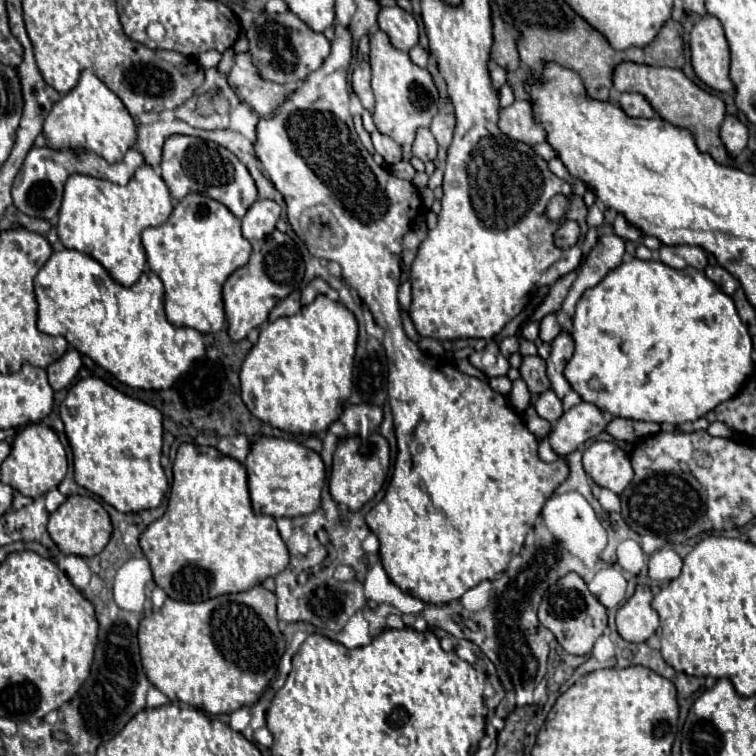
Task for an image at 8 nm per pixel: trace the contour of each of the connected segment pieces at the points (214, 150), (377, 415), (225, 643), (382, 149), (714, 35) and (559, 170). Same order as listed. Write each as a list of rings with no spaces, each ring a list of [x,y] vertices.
[[[172,135],[170,139],[166,139],[164,153],[162,153],[162,179],[176,201],[196,191],[220,201],[238,219],[242,219],[244,213],[250,209],[250,205],[258,199],[254,179],[250,177],[248,169],[238,161],[238,157],[216,143],[198,137]]]
[[[350,405],[348,409],[344,409],[342,413],[342,423],[344,423],[344,435],[358,435],[358,437],[366,437],[370,433],[374,433],[380,423],[382,423],[382,407],[378,405]]]
[[[256,585],[244,593],[222,595],[202,603],[186,603],[168,597],[158,611],[152,611],[152,615],[140,621],[138,645],[148,681],[158,687],[170,701],[198,707],[208,715],[220,715],[254,705],[258,701],[264,687],[276,675],[276,667],[286,643],[278,629],[274,593],[262,585]]]
[[[378,129],[372,133],[372,143],[374,143],[376,153],[380,153],[388,165],[394,165],[402,159],[400,145],[394,143],[394,139],[390,139],[388,135],[382,135]]]
[[[704,15],[690,31],[690,61],[700,81],[708,87],[730,93],[734,85],[728,77],[730,53],[722,23],[714,15]]]
[[[554,157],[554,159],[550,159],[550,161],[548,161],[548,167],[550,167],[550,171],[552,171],[554,175],[558,175],[558,177],[566,179],[568,183],[572,183],[572,177],[568,175],[568,171],[566,171],[566,167],[562,165],[562,161],[560,161],[560,159],[556,159],[556,157]]]

